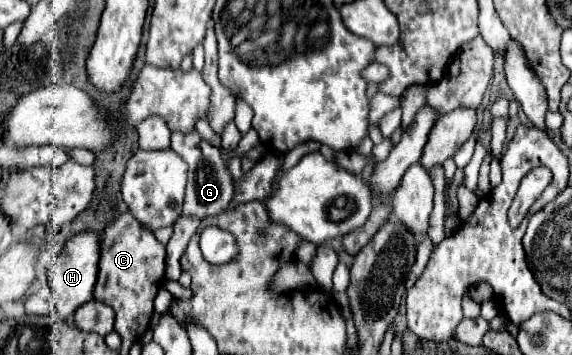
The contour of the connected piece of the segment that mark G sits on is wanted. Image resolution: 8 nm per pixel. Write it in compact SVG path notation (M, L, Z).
M198 131L192 133L172 133L172 145L170 145L186 163L188 163L188 183L186 183L186 197L182 205L182 215L188 217L214 217L222 211L226 211L234 199L234 181L226 167L226 161L222 159L222 153L212 147L206 139L198 135Z

